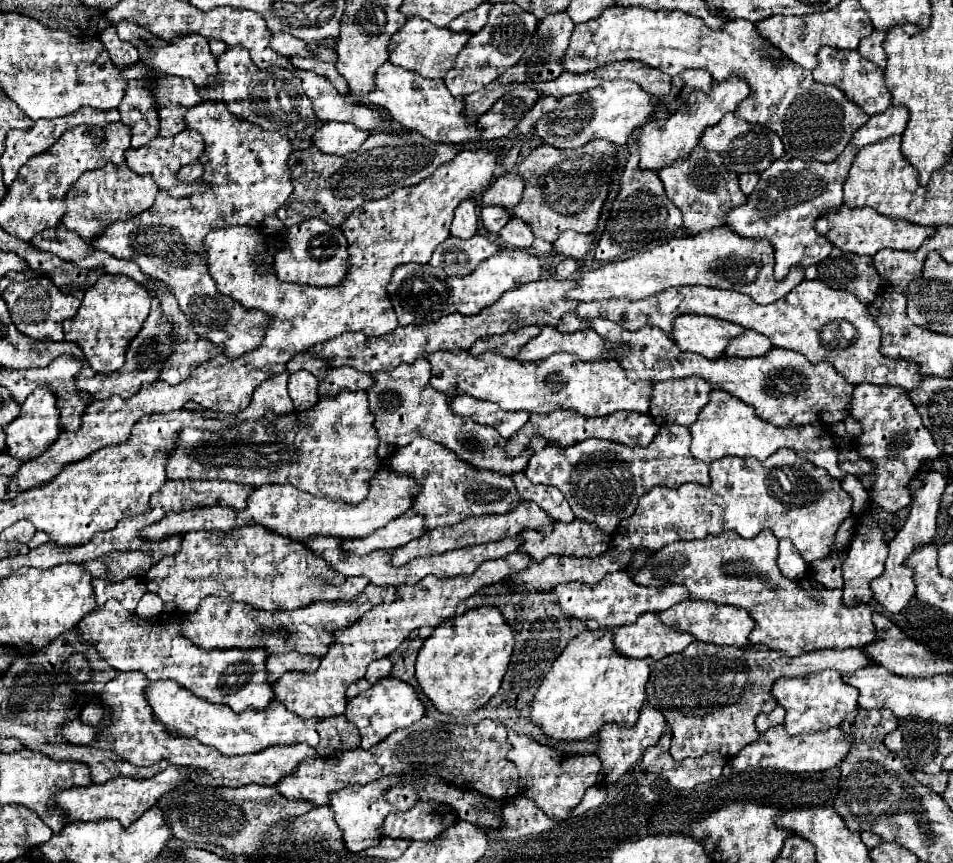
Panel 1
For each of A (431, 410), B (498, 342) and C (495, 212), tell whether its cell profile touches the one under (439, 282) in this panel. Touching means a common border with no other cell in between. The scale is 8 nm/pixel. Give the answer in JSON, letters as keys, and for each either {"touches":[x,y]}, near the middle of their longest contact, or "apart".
{"A":"apart","B":"apart","C":"apart"}

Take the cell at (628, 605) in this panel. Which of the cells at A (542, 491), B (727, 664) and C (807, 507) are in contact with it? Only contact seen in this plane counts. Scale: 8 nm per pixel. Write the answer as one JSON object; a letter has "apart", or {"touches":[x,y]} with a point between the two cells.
{"A":"apart","B":"apart","C":{"touches":[587,583]}}

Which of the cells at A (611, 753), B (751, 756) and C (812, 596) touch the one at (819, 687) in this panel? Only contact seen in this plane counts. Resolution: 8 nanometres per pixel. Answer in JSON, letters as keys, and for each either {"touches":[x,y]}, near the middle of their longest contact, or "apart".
{"A":"apart","B":{"touches":[807,733]},"C":"apart"}

